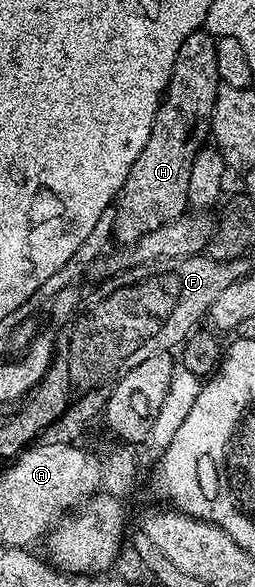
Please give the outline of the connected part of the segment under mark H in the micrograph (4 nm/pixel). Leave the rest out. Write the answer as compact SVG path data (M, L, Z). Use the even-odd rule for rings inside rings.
M207 31L186 35L174 67L170 71L166 96L161 100L150 127L150 139L142 155L134 159L126 183L114 202L115 242L133 246L150 231L185 214L188 204L189 175L192 160L205 144L212 127L216 91L220 85L216 59L217 38ZM205 137L205 141L204 141Z

